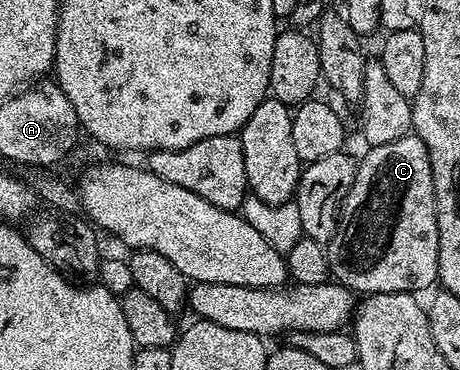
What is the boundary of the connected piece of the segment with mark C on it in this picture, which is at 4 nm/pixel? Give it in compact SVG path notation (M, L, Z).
M411 132L392 144L370 146L367 151L358 162L356 180L342 205L338 230L325 247L330 273L346 289L362 296L419 292L438 282L438 221L428 148Z

